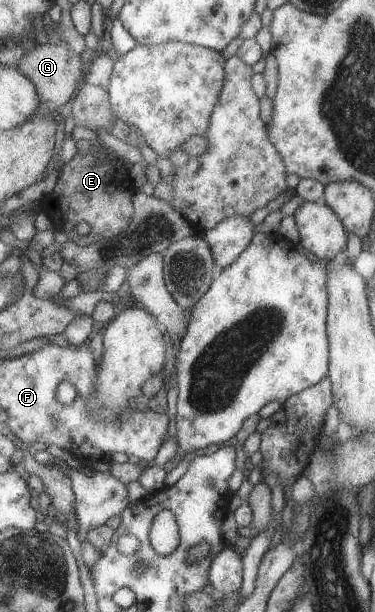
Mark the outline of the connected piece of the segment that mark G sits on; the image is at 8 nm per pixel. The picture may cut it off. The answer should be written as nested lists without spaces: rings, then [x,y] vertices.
[[[48,42],[46,45],[35,45],[16,62],[16,69],[25,78],[31,81],[35,87],[36,95],[41,103],[58,107],[65,103],[73,90],[77,88],[77,82],[81,80],[81,60],[79,55],[63,44]]]

